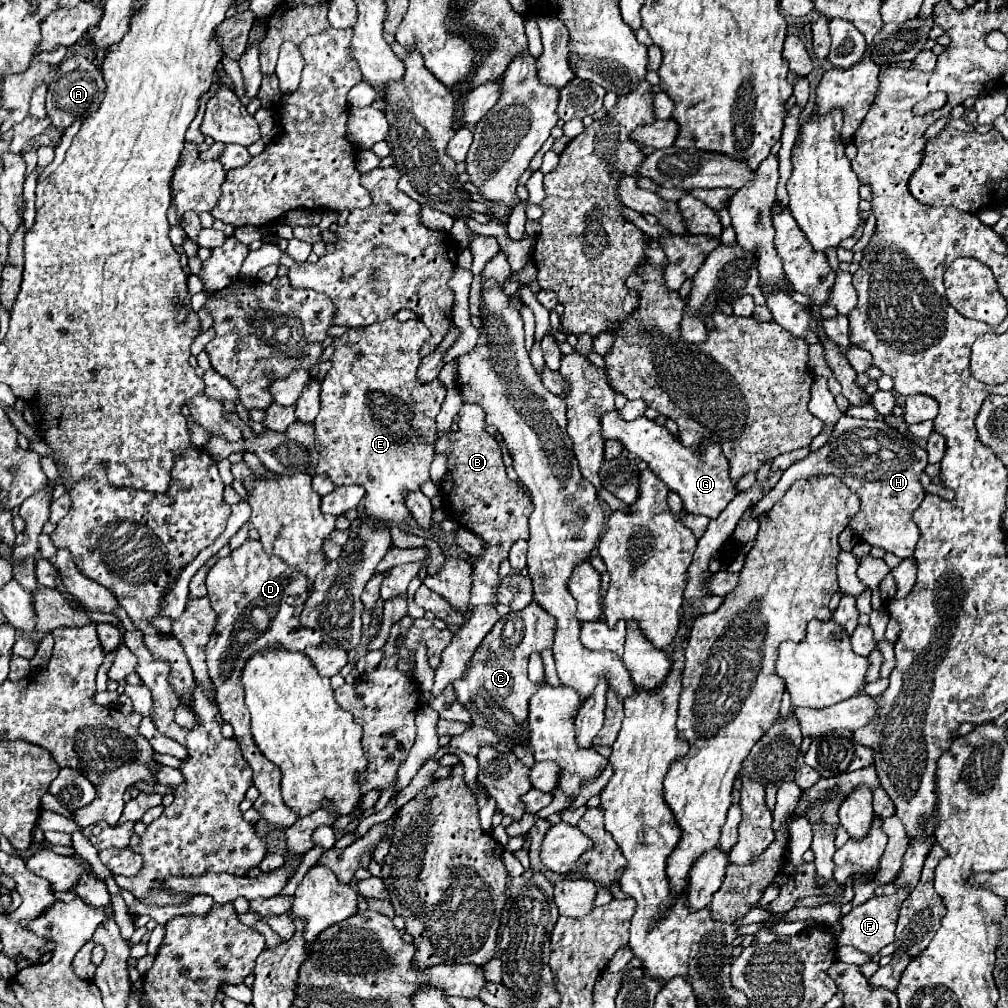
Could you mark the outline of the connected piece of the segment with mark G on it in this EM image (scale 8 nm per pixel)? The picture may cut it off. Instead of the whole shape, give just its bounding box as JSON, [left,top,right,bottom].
[601,410,735,518]

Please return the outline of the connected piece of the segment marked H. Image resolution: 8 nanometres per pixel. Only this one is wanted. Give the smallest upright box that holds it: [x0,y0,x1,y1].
[755,414,927,558]

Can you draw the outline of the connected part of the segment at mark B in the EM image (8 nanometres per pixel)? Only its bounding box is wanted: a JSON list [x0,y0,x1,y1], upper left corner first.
[435,404,531,608]

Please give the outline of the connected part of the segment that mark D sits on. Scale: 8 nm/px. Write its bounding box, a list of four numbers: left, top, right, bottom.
[205,538,347,828]

